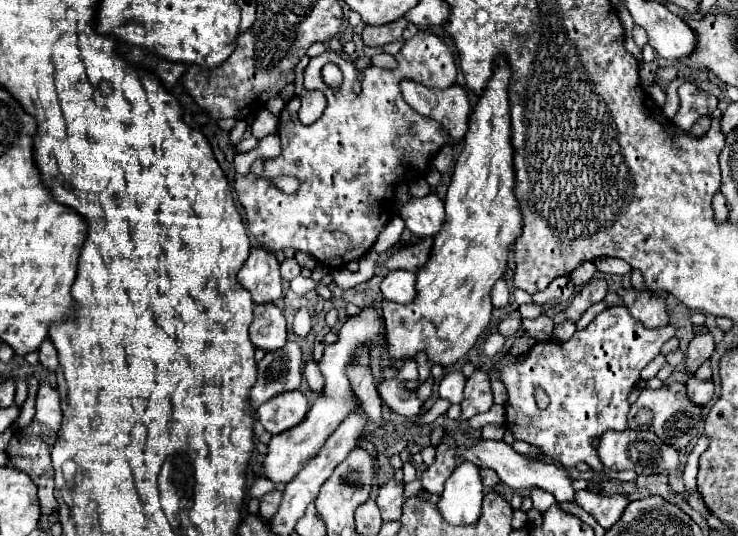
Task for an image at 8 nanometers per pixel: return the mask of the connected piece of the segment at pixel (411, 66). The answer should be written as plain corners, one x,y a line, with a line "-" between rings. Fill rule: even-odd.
418,31
412,39
404,43
400,53
396,55
398,67
396,69
380,69
380,67
368,67
362,77
362,93
352,93
352,83
358,77
358,69
342,59
334,51
324,51
318,57
312,57
308,67
304,69
304,87
314,91
320,89
326,95
326,109
318,121
312,125
302,125
298,121
298,109
300,99
294,97
286,103
278,117
278,133
282,137
282,155
276,159
268,159
264,163
264,175
266,179
254,179
252,175
235,175
234,189
246,211
246,227
256,237
260,245
264,245
268,251
282,251
286,247
292,247
296,251
308,253
310,257
318,259
326,267
344,267
350,261
356,261
364,257
376,243
378,233
386,227
386,223
392,217
392,201
394,201
394,189
404,183
408,177
418,177
418,171
426,169
426,163
436,157
436,151
444,147
446,133
442,127
430,119
424,117
404,101
400,93
400,81
410,79
426,87
434,89
446,89
456,83
456,65
452,51
448,45
426,31
-
326,63
334,63
342,71
342,83
338,89
330,87
322,79
322,67
-
290,175
300,181
300,187
294,195
284,195
280,189
276,189
268,177
280,177

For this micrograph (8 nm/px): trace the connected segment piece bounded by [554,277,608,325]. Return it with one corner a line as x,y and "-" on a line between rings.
594,277
590,283
586,283
586,285
580,287
580,291
574,295
574,299
572,299
572,303
568,305
566,311
554,315
554,323
558,325
558,323
562,323
562,321
566,321
566,319
570,319
570,321
576,323
576,321
580,319
580,315
582,315
590,305
600,303
600,301
606,297
606,293
608,293
606,279

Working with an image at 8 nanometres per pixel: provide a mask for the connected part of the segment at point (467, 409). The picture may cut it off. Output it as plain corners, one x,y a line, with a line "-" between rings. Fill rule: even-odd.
474,371
474,375
468,379
466,389
464,389
464,401
460,403
462,413
458,417
458,425
476,413
490,411
492,407
492,389
490,389
490,379
488,373
484,371

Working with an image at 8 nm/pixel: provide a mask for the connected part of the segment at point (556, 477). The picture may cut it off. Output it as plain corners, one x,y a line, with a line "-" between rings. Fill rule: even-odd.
468,435
466,437
466,447
462,447
462,455
464,459
468,459
470,463
476,463
478,467
488,467
494,469
500,477
502,483
506,483
512,489
530,489
530,487
540,487
548,493
554,495
556,503
574,503
574,487
572,487
572,477
566,469
554,465
554,463
546,463
544,459
528,459
520,453
516,453
508,443
504,441
488,441
488,439
472,439

